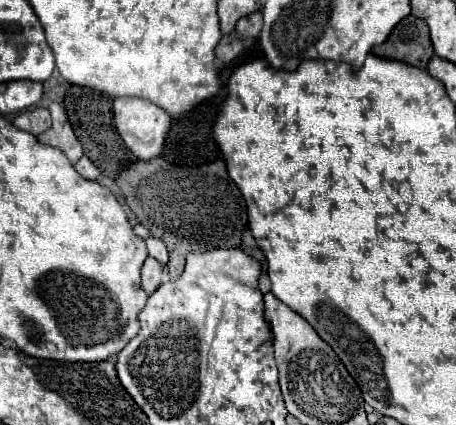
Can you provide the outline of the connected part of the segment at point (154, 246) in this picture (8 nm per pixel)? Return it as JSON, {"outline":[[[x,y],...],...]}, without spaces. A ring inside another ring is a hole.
{"outline":[[[147,238],[147,250],[149,250],[149,256],[153,256],[155,260],[159,260],[161,264],[167,264],[167,248],[161,240],[157,238]]]}

